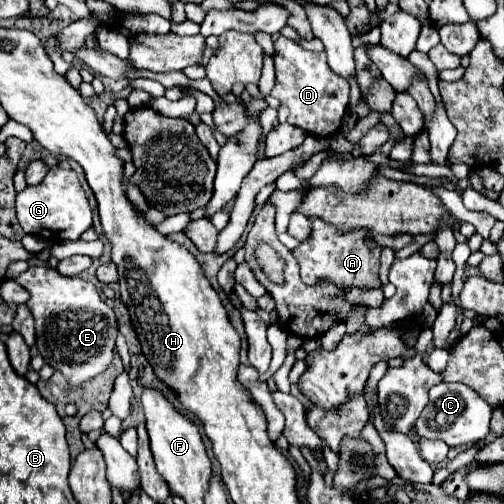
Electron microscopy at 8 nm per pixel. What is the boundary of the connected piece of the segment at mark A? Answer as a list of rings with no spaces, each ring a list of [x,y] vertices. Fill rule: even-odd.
[[[312,219],[312,235],[308,241],[300,243],[298,249],[294,249],[294,257],[300,263],[300,277],[306,285],[316,285],[322,279],[334,281],[340,287],[382,287],[378,279],[378,259],[380,259],[380,247],[370,241],[372,235],[368,229],[358,229],[352,233],[342,233],[334,229],[332,225],[326,225],[320,219]]]

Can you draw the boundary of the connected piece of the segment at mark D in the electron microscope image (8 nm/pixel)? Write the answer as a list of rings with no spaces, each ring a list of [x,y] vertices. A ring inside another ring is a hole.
[[[274,33],[272,41],[276,47],[276,85],[270,95],[290,109],[288,123],[304,129],[306,133],[312,133],[314,137],[334,137],[340,131],[344,115],[348,111],[348,81],[336,77],[336,73],[328,67],[324,53],[306,51],[280,33]]]

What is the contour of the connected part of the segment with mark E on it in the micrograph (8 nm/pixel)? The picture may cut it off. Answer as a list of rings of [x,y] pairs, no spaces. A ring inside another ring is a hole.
[[[44,265],[28,267],[28,271],[24,271],[22,275],[16,275],[14,281],[30,293],[30,299],[26,301],[26,307],[30,309],[30,313],[36,319],[36,349],[48,365],[62,371],[62,375],[72,385],[82,385],[84,381],[88,381],[94,375],[108,369],[108,365],[112,361],[112,351],[114,351],[114,345],[116,345],[116,333],[118,333],[116,315],[100,299],[98,289],[90,281],[84,281],[80,277],[64,277],[56,269],[44,267]]]

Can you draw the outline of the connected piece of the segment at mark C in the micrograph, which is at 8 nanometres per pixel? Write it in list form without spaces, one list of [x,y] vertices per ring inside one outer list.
[[[438,383],[430,389],[430,401],[422,411],[422,417],[418,417],[418,421],[414,423],[414,431],[418,437],[440,439],[450,447],[466,445],[488,435],[490,415],[492,407],[474,389],[462,383]]]

